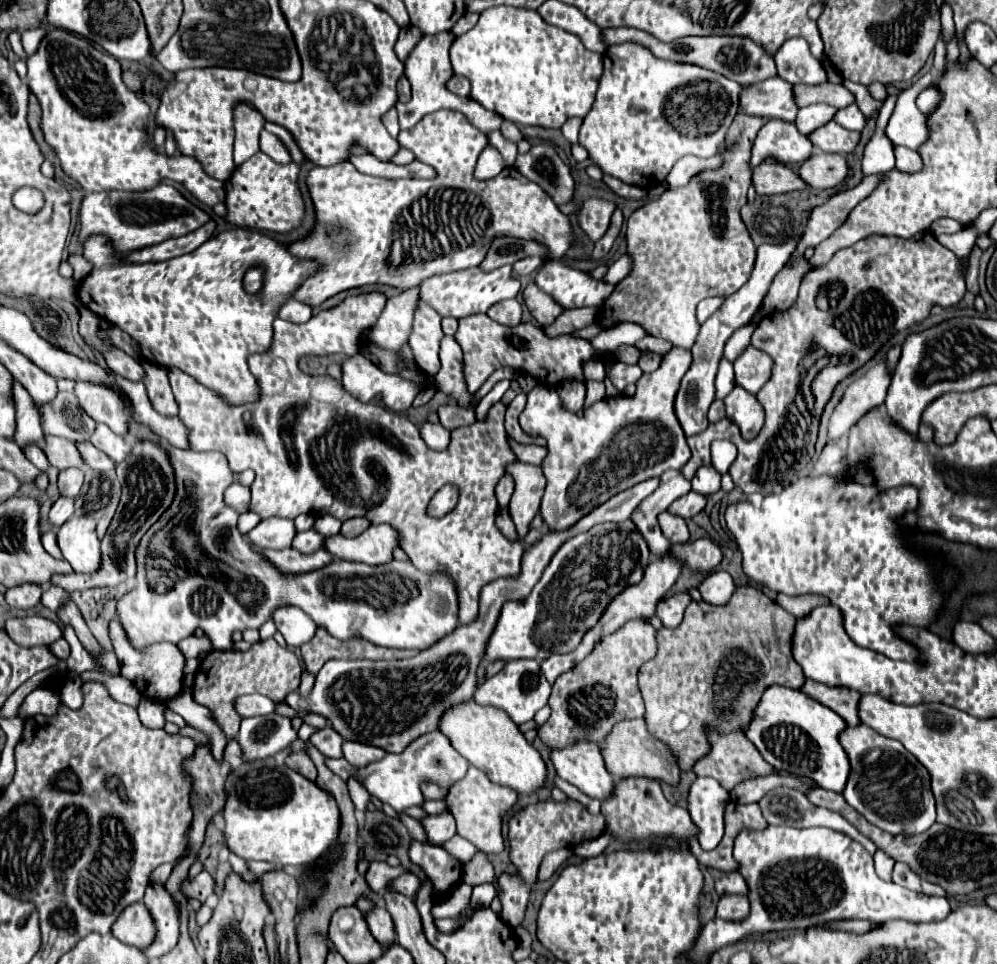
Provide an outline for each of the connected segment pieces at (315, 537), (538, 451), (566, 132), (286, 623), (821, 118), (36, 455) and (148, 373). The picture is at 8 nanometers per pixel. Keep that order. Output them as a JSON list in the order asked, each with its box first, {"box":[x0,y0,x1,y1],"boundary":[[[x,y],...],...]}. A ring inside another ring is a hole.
[{"box":[293,530,323,552],"boundary":[[[307,530],[307,532],[299,532],[297,536],[295,536],[295,540],[293,540],[293,548],[297,550],[297,552],[315,552],[319,546],[321,546],[321,540],[323,540],[323,536],[319,534],[319,532],[315,532],[315,530]]]},{"box":[507,438,547,466],"boundary":[[[507,438],[507,440],[509,440],[509,446],[511,446],[517,460],[521,460],[525,464],[535,464],[535,466],[539,466],[543,462],[547,448],[541,448],[541,446],[535,446],[535,444],[525,446],[525,444],[515,442],[513,438]]]},{"box":[561,118,581,144],"boundary":[[[571,118],[571,120],[567,120],[567,122],[561,126],[563,136],[565,136],[565,138],[567,138],[571,144],[575,144],[575,142],[577,142],[579,126],[581,126],[581,120],[579,120],[579,118]]]},{"box":[273,606,317,648],"boundary":[[[279,606],[277,612],[273,612],[273,620],[277,624],[277,630],[283,634],[287,646],[291,648],[299,648],[301,644],[309,642],[317,628],[309,614],[305,614],[297,606]]]},{"box":[795,104,837,134],"boundary":[[[827,104],[805,106],[797,112],[795,126],[799,132],[809,134],[809,132],[813,132],[813,128],[819,128],[821,124],[827,124],[829,120],[833,120],[833,112],[837,112],[837,108],[831,108]]]},{"box":[25,446,49,472],"boundary":[[[33,446],[33,448],[27,448],[25,450],[25,456],[41,470],[41,472],[45,472],[47,470],[47,466],[49,466],[49,462],[47,462],[47,458],[45,458],[45,454],[41,452],[41,448],[39,446]]]},{"box":[143,360,177,416],"boundary":[[[147,360],[143,362],[145,366],[145,378],[143,384],[147,388],[147,396],[153,404],[153,408],[163,414],[163,416],[175,416],[177,414],[177,402],[173,398],[167,370],[157,368],[157,364],[149,364]]]}]

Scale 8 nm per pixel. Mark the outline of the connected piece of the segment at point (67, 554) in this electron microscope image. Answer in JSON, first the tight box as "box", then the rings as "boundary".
{"box":[57,516,101,574],"boundary":[[[89,516],[69,518],[57,530],[57,546],[63,554],[63,560],[67,560],[75,572],[91,574],[101,564],[95,522]]]}

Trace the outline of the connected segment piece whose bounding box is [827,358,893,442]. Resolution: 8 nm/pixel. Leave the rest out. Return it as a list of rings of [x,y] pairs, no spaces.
[[[881,358],[869,372],[851,382],[837,404],[837,408],[831,414],[829,430],[827,430],[827,442],[845,438],[849,428],[873,406],[881,406],[885,402],[889,384],[891,384],[893,370],[889,370],[887,360]]]

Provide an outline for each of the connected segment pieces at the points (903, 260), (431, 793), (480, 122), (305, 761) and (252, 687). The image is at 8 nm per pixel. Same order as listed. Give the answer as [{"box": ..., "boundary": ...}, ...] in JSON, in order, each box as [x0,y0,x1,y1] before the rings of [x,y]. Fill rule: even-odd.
[{"box":[713,234,965,494],"boundary":[[[917,234],[915,238],[895,238],[895,236],[869,236],[865,240],[859,240],[857,244],[843,248],[835,252],[835,256],[823,264],[821,268],[811,268],[801,282],[799,298],[797,304],[783,314],[767,316],[763,318],[751,338],[751,344],[759,350],[765,350],[769,356],[773,356],[773,370],[771,378],[767,384],[757,392],[757,400],[763,406],[765,412],[765,424],[761,432],[753,440],[745,440],[739,434],[739,428],[731,424],[731,428],[713,428],[713,438],[727,438],[733,440],[739,454],[735,462],[729,468],[729,474],[735,482],[737,488],[743,490],[743,494],[773,494],[781,490],[783,480],[793,478],[799,470],[805,468],[805,464],[811,460],[815,454],[815,440],[817,440],[817,426],[819,426],[819,416],[823,412],[825,402],[829,400],[835,384],[861,368],[867,360],[871,360],[877,350],[891,338],[891,334],[905,330],[925,316],[929,316],[931,308],[935,304],[939,306],[955,306],[963,294],[965,294],[965,278],[961,276],[961,262],[959,258],[941,246],[935,238],[931,242],[923,240],[923,234]],[[817,302],[827,302],[823,308],[817,306]],[[809,350],[823,350],[829,358],[829,364],[821,368],[811,384],[811,392],[815,396],[815,404],[809,410],[809,418],[801,422],[801,436],[795,436],[793,430],[787,430],[787,412],[789,404],[795,400],[797,390],[799,390],[799,380],[801,380],[801,370],[799,370],[799,360],[803,360],[803,354]]]},{"box":[421,780,449,800],"boundary":[[[425,780],[421,784],[421,792],[423,792],[423,798],[425,800],[445,800],[445,796],[447,796],[449,790],[443,788],[443,786],[439,786],[439,784],[435,784],[435,782]]]},{"box":[383,32,501,138],"boundary":[[[441,32],[441,34],[435,34],[435,36],[423,36],[423,40],[409,54],[409,58],[405,62],[405,76],[409,78],[411,88],[413,88],[411,100],[407,103],[397,102],[395,105],[396,110],[395,108],[391,108],[383,116],[383,124],[391,132],[393,138],[399,134],[399,126],[400,130],[413,128],[425,114],[435,112],[435,110],[441,110],[441,108],[451,108],[451,110],[463,112],[469,118],[469,122],[473,126],[477,126],[483,134],[501,128],[501,116],[497,116],[495,112],[489,112],[489,110],[481,108],[481,104],[477,104],[475,100],[461,98],[461,96],[455,96],[455,94],[447,92],[445,82],[453,76],[453,68],[451,68],[451,62],[449,62],[449,48],[451,48],[451,42],[453,40],[455,40],[455,36],[451,32]],[[397,112],[399,124],[397,124]]]},{"box":[285,752,317,780],"boundary":[[[293,752],[285,758],[285,764],[299,772],[301,776],[305,776],[307,780],[317,780],[317,770],[315,770],[315,764],[311,762],[311,758],[305,754],[305,752]]]},{"box":[193,638,301,738],"boundary":[[[273,638],[255,642],[249,650],[227,650],[227,652],[209,652],[195,674],[193,682],[193,700],[211,710],[213,720],[225,732],[227,738],[233,738],[239,728],[239,714],[233,708],[233,702],[241,694],[263,694],[273,702],[283,702],[283,696],[297,690],[301,684],[301,664],[299,658],[289,650],[281,648]]]}]

